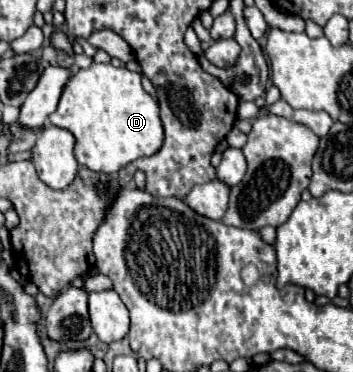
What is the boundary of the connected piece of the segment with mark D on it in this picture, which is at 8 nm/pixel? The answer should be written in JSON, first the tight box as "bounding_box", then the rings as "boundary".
{"bounding_box":[50,63,164,173],"boundary":[[[92,63],[88,69],[80,69],[70,77],[58,109],[50,115],[50,123],[76,137],[74,155],[82,167],[116,173],[128,163],[160,151],[164,127],[158,113],[158,103],[144,91],[138,73],[126,67],[114,67],[112,63]]]}

